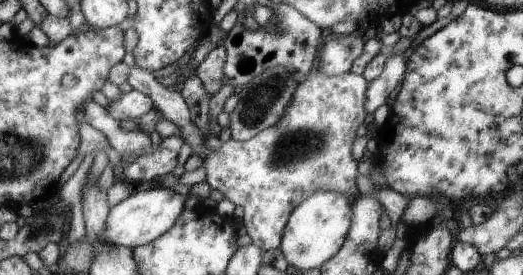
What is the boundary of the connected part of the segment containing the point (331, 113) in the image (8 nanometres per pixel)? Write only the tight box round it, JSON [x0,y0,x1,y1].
[127,58,368,253]

